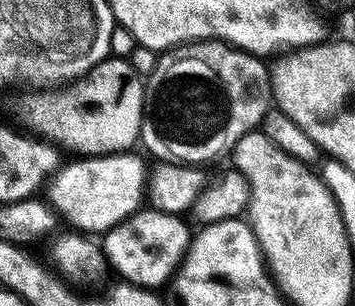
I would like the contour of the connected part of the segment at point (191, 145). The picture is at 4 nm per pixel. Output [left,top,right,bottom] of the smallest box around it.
[140,41,271,167]

